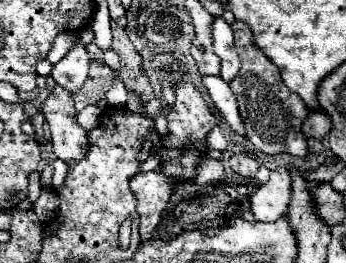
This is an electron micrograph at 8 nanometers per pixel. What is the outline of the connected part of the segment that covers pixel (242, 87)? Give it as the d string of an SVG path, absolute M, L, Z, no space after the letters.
M237 20L231 27L234 32L235 47L239 51L243 67L229 85L231 85L231 91L237 95L239 111L241 111L249 141L255 145L257 151L263 151L263 153L289 153L295 157L305 157L307 139L301 135L301 125L309 115L307 105L297 93L289 91L283 85L279 69L253 45L253 35L249 27Z

